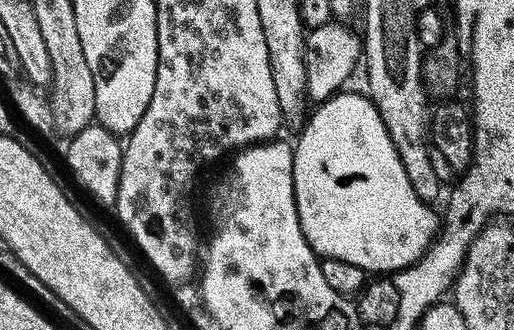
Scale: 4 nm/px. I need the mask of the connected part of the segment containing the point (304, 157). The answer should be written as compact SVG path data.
M338 92L333 97L328 98L328 100L319 102L313 108L316 110L311 110L304 127L299 130L298 136L300 138L294 141L292 178L294 179L294 199L296 200L298 219L300 220L305 243L321 258L333 257L334 259L342 259L346 263L354 263L354 267L362 267L369 274L376 273L372 275L391 275L397 269L404 269L407 265L413 265L423 253L429 252L431 245L428 244L431 241L433 244L437 240L442 228L442 221L438 216L437 210L435 213L432 210L433 206L429 202L418 199L418 195L414 195L414 187L410 187L410 178L406 176L406 167L402 167L402 159L398 155L398 151L386 131L386 123L382 123L382 119L378 115L376 105L371 97L363 92L360 92L361 94L348 92Z

